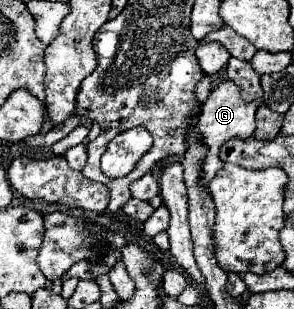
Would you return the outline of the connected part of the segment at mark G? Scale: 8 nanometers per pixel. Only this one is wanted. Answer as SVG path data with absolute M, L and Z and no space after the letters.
M225 80L211 90L209 98L205 100L205 104L201 108L199 124L197 124L197 130L203 136L203 144L207 146L207 158L203 162L203 186L209 184L209 180L215 176L215 172L223 166L223 162L219 158L221 144L225 144L231 138L249 138L255 132L255 110L257 108L259 108L257 104L249 104L241 98L241 90L231 80Z

